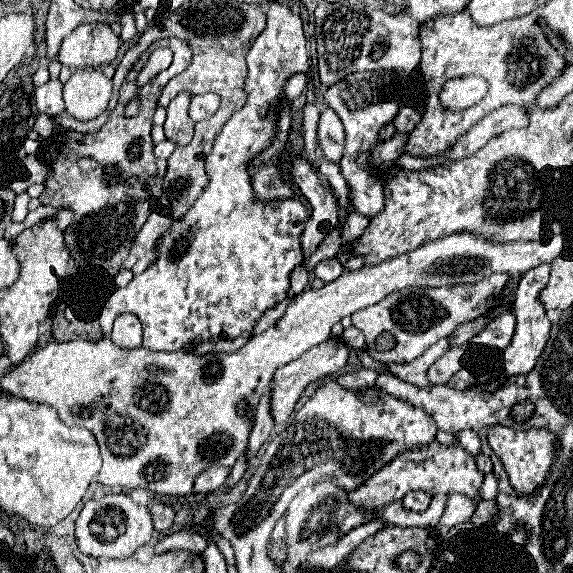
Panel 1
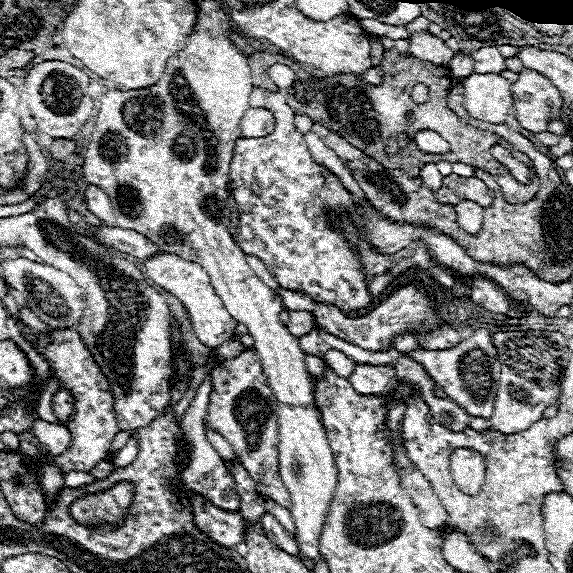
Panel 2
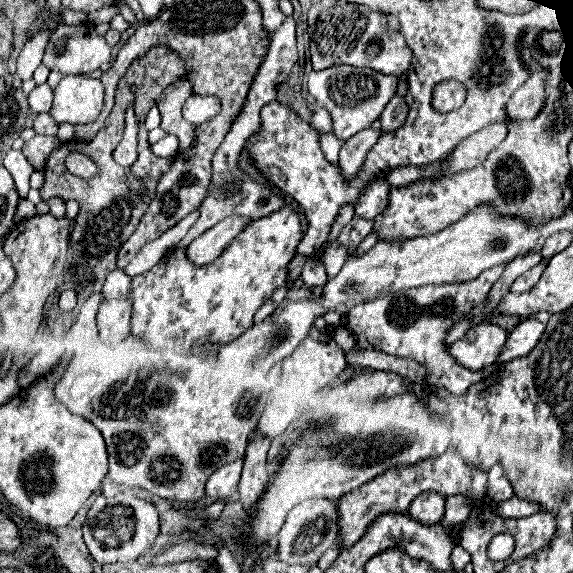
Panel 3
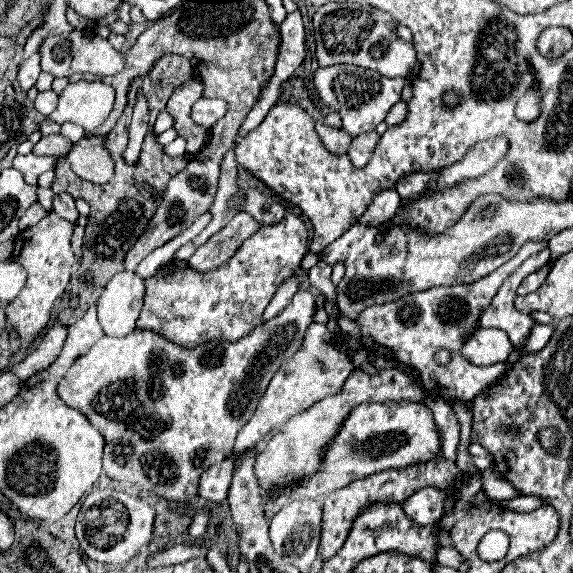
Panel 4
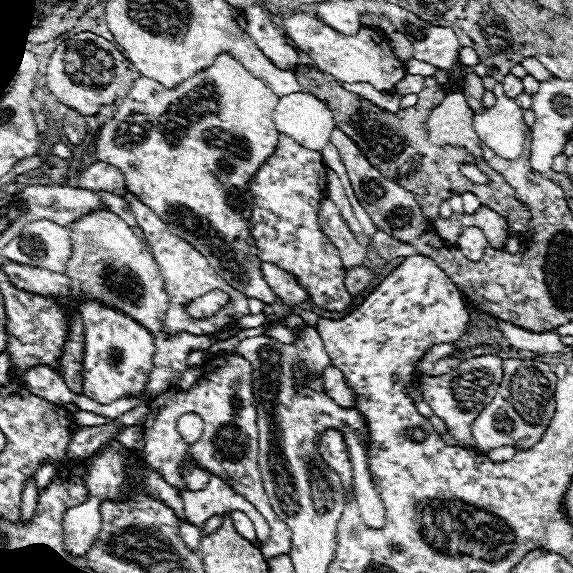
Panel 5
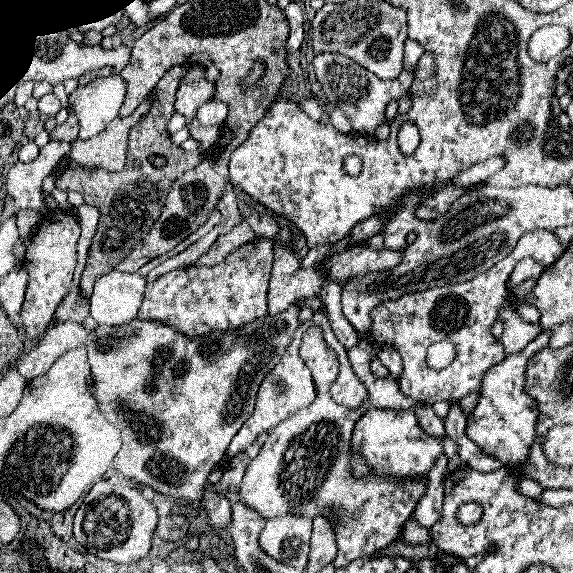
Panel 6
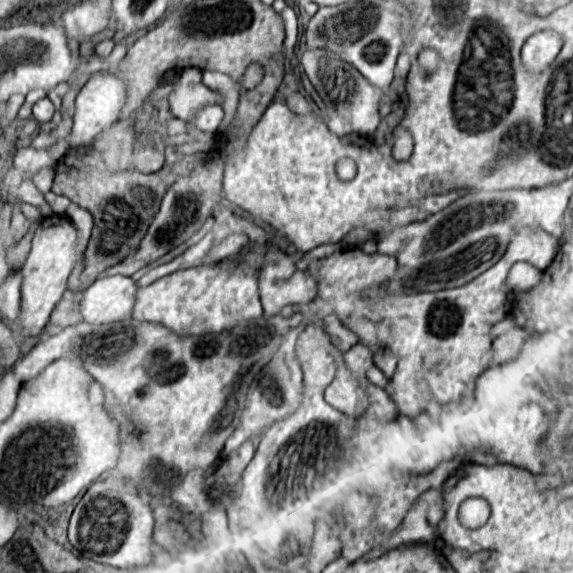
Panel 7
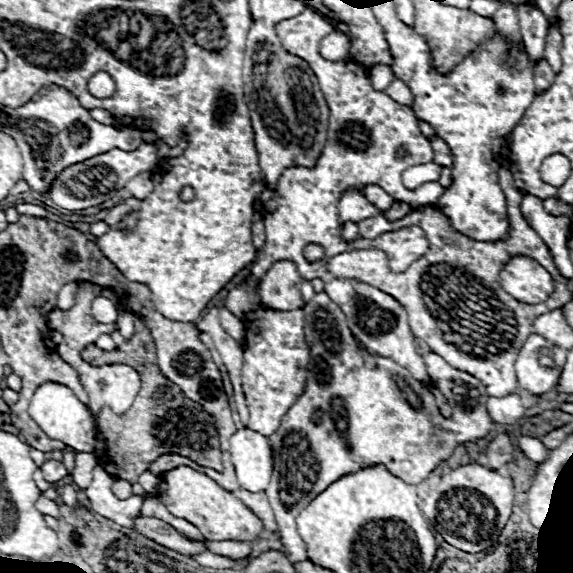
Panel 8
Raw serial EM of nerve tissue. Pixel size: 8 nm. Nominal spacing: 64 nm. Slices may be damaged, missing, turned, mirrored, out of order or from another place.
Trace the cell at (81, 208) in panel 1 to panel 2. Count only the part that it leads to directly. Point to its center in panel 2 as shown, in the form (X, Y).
(380, 120)

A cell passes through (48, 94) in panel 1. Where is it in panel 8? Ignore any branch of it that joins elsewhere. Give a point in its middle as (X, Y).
(54, 470)

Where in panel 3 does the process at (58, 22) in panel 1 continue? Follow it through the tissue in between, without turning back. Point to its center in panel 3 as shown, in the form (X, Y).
(30, 58)

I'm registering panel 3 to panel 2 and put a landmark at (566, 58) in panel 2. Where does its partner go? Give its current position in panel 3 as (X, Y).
(35, 19)

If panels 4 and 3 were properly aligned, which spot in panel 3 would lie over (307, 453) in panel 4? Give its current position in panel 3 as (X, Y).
(314, 455)

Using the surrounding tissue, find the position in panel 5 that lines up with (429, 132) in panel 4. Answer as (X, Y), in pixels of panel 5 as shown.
(411, 456)

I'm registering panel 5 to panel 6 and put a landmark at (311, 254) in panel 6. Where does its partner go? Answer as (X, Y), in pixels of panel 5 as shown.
(314, 317)

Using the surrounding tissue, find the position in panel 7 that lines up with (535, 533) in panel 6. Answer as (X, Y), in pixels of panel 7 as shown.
(541, 529)

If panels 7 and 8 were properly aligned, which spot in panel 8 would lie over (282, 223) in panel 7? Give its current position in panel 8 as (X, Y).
(221, 268)

